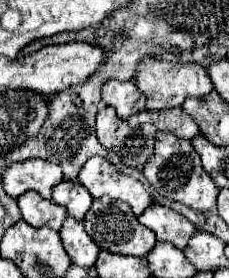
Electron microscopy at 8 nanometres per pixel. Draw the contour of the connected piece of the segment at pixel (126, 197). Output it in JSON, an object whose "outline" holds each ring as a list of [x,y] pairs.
{"outline":[[[101,156],[89,158],[77,180],[91,192],[93,198],[109,196],[113,200],[127,202],[135,216],[139,216],[151,204],[151,196],[139,180],[123,176]]]}

